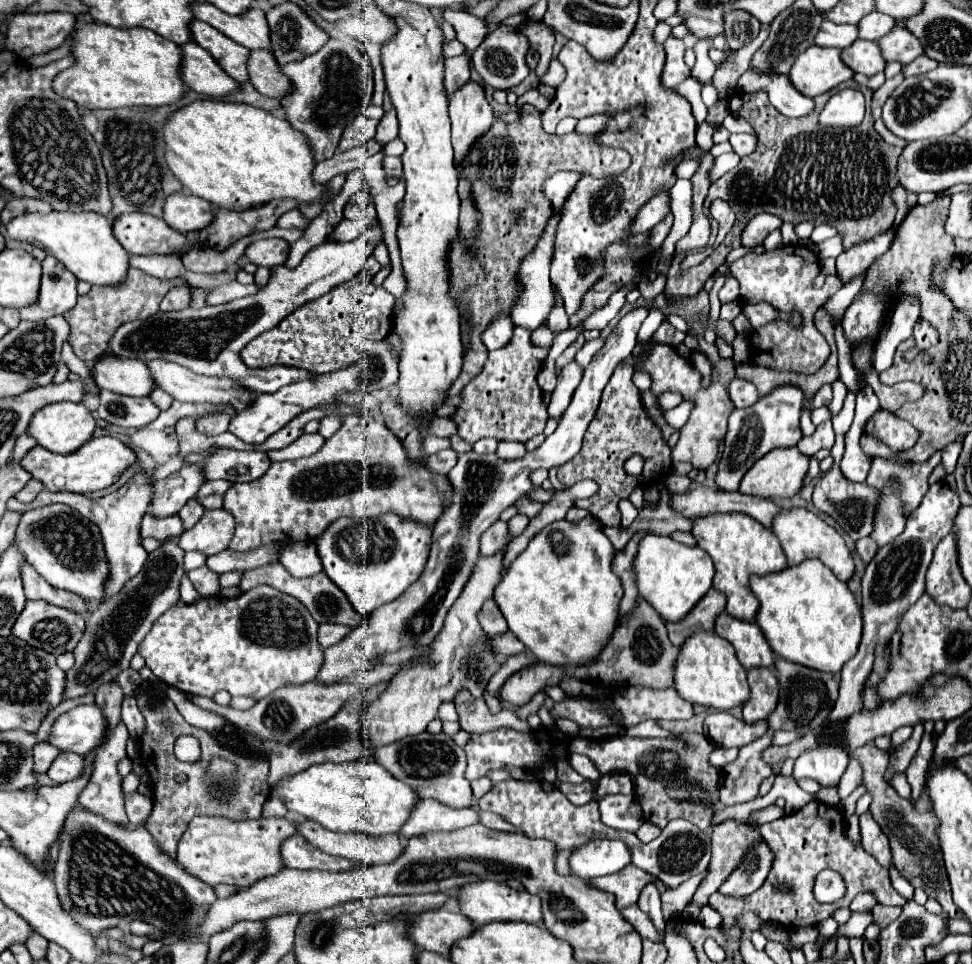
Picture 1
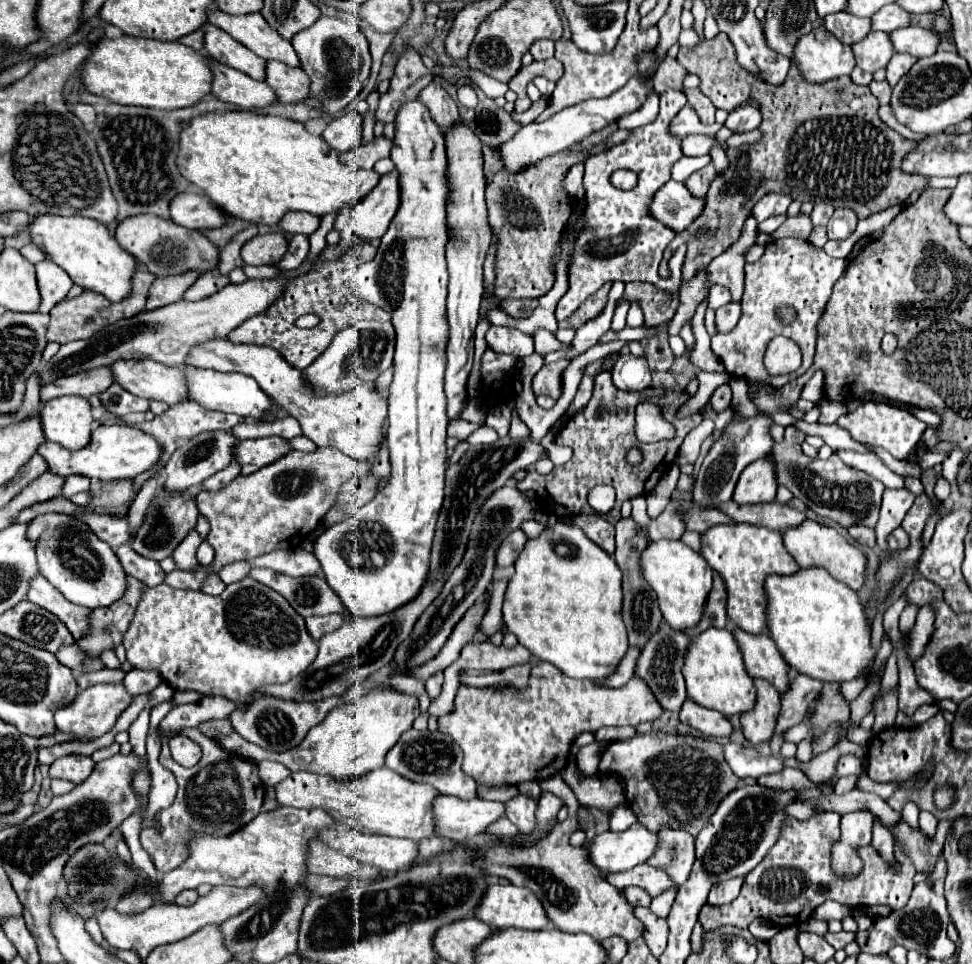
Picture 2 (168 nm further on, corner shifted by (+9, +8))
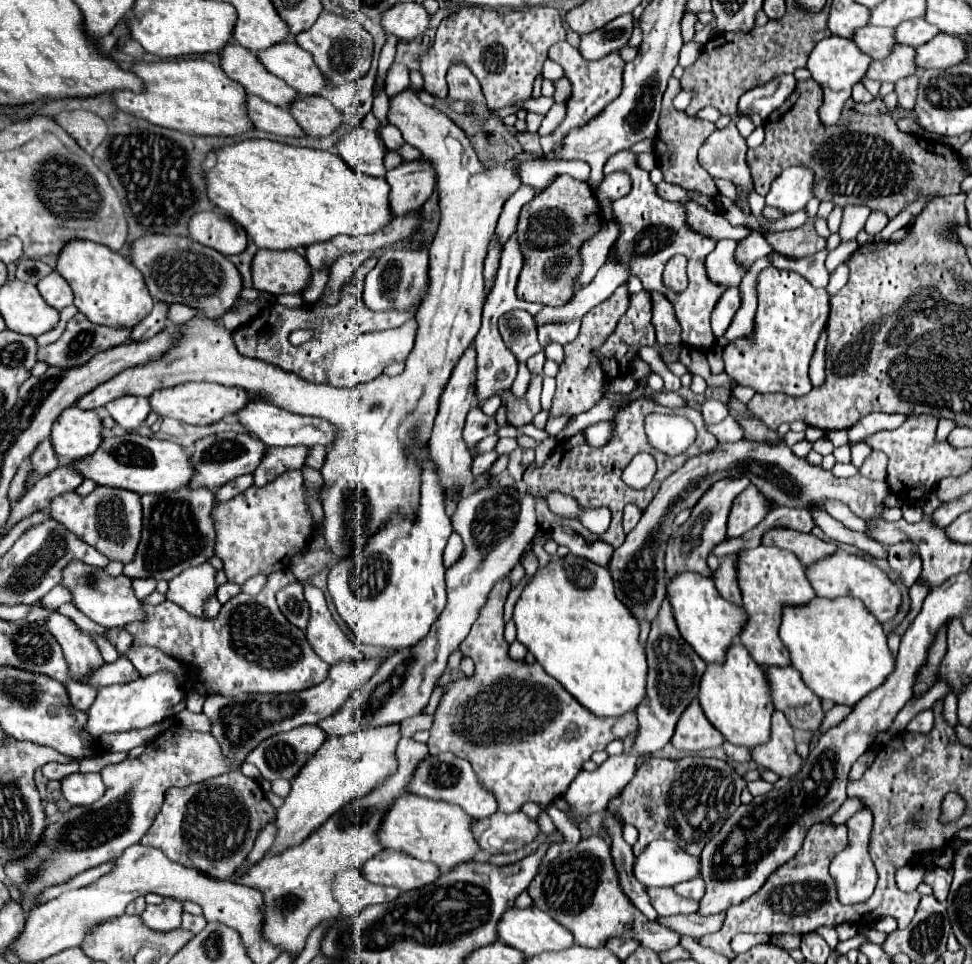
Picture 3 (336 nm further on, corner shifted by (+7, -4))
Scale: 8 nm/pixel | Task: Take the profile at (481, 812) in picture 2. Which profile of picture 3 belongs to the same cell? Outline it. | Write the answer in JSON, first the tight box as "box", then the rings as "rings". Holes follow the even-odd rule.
{"box":[474,812,538,854],"rings":[[[496,812],[486,820],[474,820],[474,838],[482,852],[498,854],[498,852],[512,852],[528,842],[534,840],[538,834],[536,820],[530,820],[522,812],[502,814]]]}

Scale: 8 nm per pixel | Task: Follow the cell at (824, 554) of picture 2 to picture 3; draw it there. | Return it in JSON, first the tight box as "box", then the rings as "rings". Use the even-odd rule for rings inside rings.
{"box":[806,548,900,622],"rings":[[[838,548],[838,552],[834,552],[834,556],[828,556],[826,560],[818,560],[818,564],[812,564],[806,570],[806,578],[810,580],[812,588],[816,590],[816,596],[826,596],[826,598],[836,598],[836,596],[852,596],[852,598],[860,598],[864,602],[864,606],[868,608],[868,612],[872,612],[880,622],[890,620],[898,606],[900,606],[900,590],[890,582],[890,578],[886,576],[886,572],[882,572],[876,564],[854,556],[842,548]]]}

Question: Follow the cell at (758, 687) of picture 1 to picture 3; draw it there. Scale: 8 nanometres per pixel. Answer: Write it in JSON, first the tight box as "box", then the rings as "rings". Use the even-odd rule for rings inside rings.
{"box":[750,710,802,776],"rings":[[[774,710],[770,740],[758,748],[750,748],[750,756],[758,766],[780,776],[794,776],[800,770],[802,758],[794,752],[794,730],[782,712]]]}

